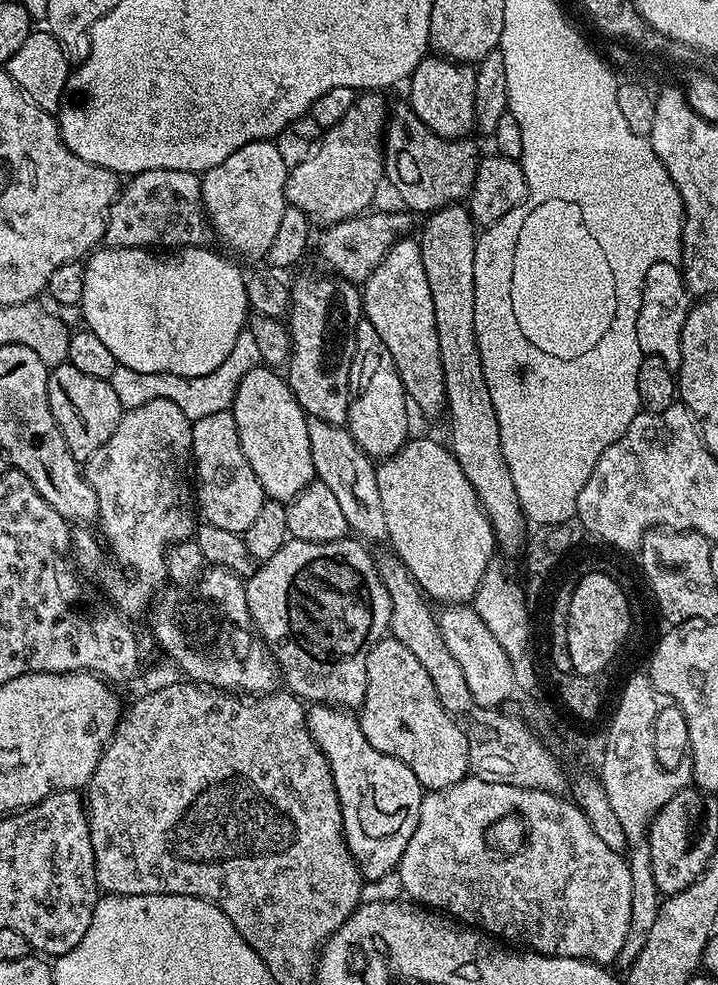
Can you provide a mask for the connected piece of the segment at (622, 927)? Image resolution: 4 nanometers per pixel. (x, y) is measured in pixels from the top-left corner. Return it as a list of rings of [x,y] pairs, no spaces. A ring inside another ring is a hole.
[[[471,774],[465,776],[463,780],[459,780],[454,786],[429,791],[420,807],[418,826],[414,826],[414,834],[410,834],[410,842],[406,842],[406,850],[400,859],[398,871],[402,878],[404,896],[411,898],[417,905],[423,906],[425,909],[447,914],[451,919],[459,920],[460,923],[469,925],[493,938],[511,942],[516,946],[523,946],[525,949],[540,953],[541,956],[578,958],[579,960],[591,960],[593,964],[601,966],[611,965],[618,958],[622,942],[626,939],[626,930],[630,927],[631,874],[628,862],[621,853],[610,850],[610,847],[606,846],[601,838],[598,838],[579,805],[568,798],[563,800],[562,797],[563,795],[543,792],[537,788],[515,788],[509,784],[486,782]],[[513,814],[522,821],[526,829],[526,839],[521,843],[519,852],[497,858],[486,843],[488,825],[498,822],[503,816]]]

